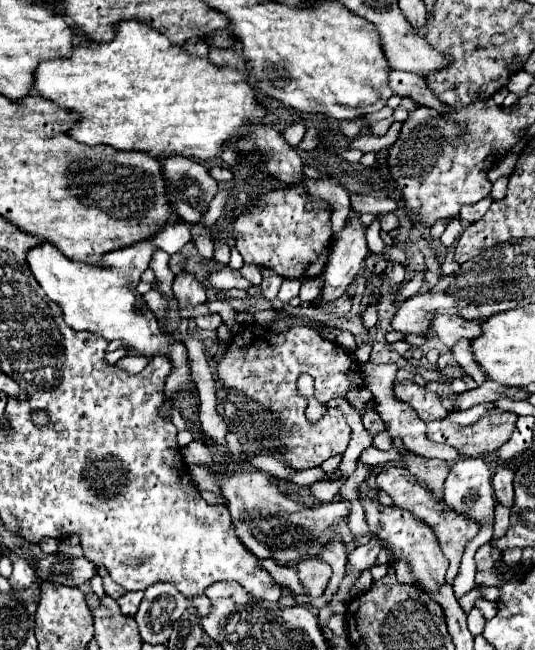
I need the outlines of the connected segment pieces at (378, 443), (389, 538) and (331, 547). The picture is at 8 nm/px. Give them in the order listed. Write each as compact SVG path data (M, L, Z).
M388 432L376 434L376 436L372 438L372 444L374 444L378 450L390 450L390 448L394 448L394 442L392 442L392 438L390 438Z
M360 498L364 514L366 514L366 522L370 528L370 534L376 534L382 542L386 542L392 550L392 554L396 554L396 558L400 560L408 560L408 566L412 570L412 576L416 578L416 586L422 588L428 594L434 594L436 590L440 590L442 584L446 584L444 576L448 570L448 560L444 558L436 538L432 536L434 532L420 520L416 520L412 514L408 514L402 508L396 506L382 506L370 498Z
M330 538L328 546L324 546L322 552L318 554L318 560L324 560L332 568L332 578L330 578L326 590L324 590L324 598L330 602L332 596L336 594L336 590L338 590L338 586L340 586L340 582L342 582L346 572L348 555L345 545L342 542L338 542L338 538Z

